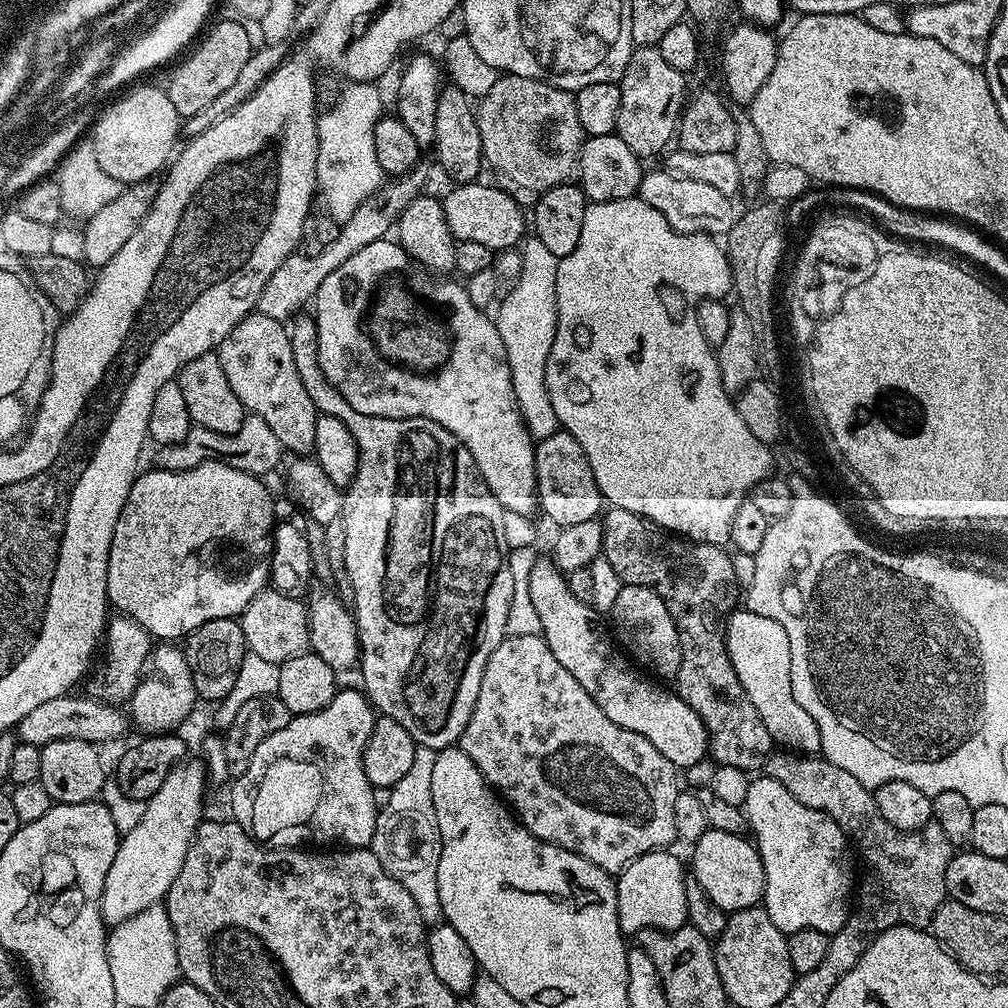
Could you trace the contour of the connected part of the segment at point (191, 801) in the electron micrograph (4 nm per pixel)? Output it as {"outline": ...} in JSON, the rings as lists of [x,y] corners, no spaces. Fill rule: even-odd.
{"outline":[[[193,758],[185,759],[183,762],[176,765],[174,770],[168,772],[166,782],[162,782],[162,786],[158,786],[158,794],[154,794],[146,802],[145,813],[142,814],[142,818],[129,833],[121,835],[120,845],[118,850],[114,854],[114,862],[110,862],[110,870],[106,870],[106,882],[102,886],[102,898],[100,899],[100,913],[104,916],[104,923],[108,926],[115,926],[126,922],[126,918],[130,918],[134,914],[138,914],[142,910],[146,910],[150,906],[160,904],[165,899],[170,890],[170,886],[174,882],[174,878],[178,878],[178,870],[182,870],[182,862],[186,858],[186,854],[190,850],[192,841],[196,838],[196,833],[202,823],[202,817],[205,815],[204,812],[204,782],[206,783],[206,768],[199,759],[192,760]]]}

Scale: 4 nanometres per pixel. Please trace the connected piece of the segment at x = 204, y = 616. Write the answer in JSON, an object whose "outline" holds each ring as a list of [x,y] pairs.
{"outline":[[[211,460],[202,466],[194,466],[190,470],[181,472],[151,471],[145,476],[144,473],[137,475],[130,494],[126,498],[126,506],[122,506],[122,514],[118,514],[118,522],[114,526],[114,534],[108,551],[108,603],[117,613],[129,616],[131,620],[138,622],[147,630],[149,636],[157,641],[176,642],[214,618],[239,617],[250,606],[252,599],[269,587],[274,551],[272,500],[264,489],[265,481],[261,477],[251,476],[217,460]]]}

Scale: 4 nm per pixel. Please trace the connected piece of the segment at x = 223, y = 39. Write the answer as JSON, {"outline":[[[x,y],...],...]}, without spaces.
{"outline":[[[231,19],[214,25],[212,29],[209,27],[199,43],[188,53],[193,52],[173,70],[172,77],[166,83],[170,102],[174,102],[174,110],[178,110],[181,118],[206,111],[219,96],[226,95],[239,82],[252,56],[252,40],[244,29],[247,27],[239,19]]]}

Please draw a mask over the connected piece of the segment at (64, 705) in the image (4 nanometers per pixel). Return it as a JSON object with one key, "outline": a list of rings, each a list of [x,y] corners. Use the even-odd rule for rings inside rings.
{"outline":[[[69,694],[50,698],[50,702],[40,703],[35,710],[30,710],[22,722],[18,722],[14,735],[22,744],[39,744],[41,746],[59,740],[85,740],[97,746],[104,746],[107,740],[116,740],[127,728],[130,720],[127,715],[120,713],[119,707],[113,706],[103,699],[91,700],[88,696]]]}

